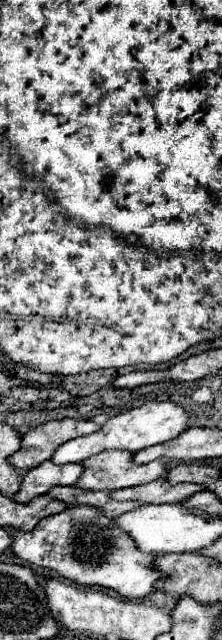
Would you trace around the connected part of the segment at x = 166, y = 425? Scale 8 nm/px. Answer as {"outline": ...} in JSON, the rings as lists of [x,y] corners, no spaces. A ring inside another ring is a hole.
{"outline":[[[172,401],[144,403],[136,409],[130,409],[130,411],[124,411],[120,415],[110,417],[102,425],[100,431],[64,443],[62,449],[56,451],[56,457],[52,457],[52,461],[60,463],[60,465],[62,463],[82,463],[86,457],[98,455],[106,449],[126,449],[126,451],[136,453],[140,449],[146,449],[146,447],[152,447],[152,445],[158,445],[158,443],[164,443],[164,441],[170,441],[170,439],[178,437],[182,431],[186,431],[190,427],[188,421],[190,421],[190,415],[180,405],[176,405]]]}

